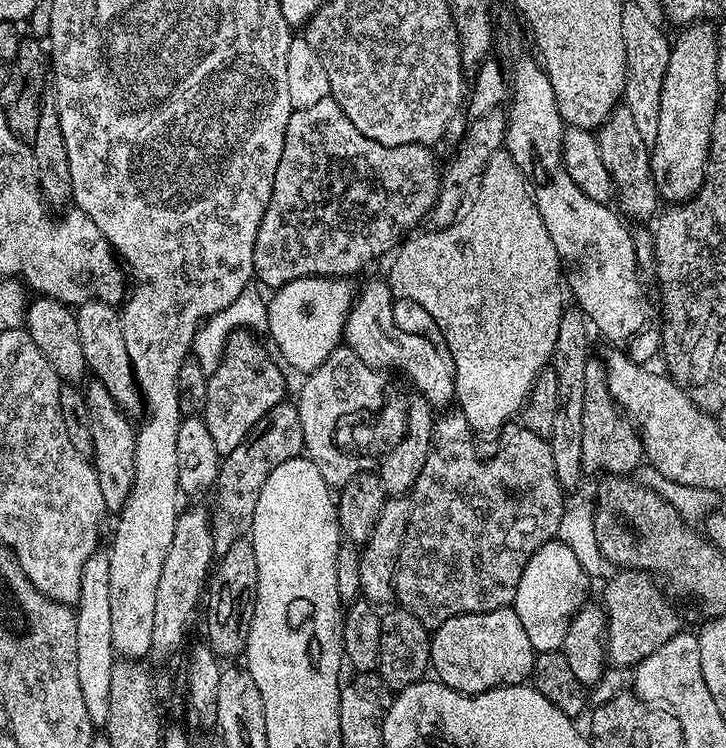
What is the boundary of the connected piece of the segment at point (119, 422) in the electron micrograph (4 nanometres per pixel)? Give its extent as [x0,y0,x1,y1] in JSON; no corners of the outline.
[82,379,136,514]

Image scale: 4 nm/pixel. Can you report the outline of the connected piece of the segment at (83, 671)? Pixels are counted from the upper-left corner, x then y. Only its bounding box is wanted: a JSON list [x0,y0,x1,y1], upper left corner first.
[74,552,116,727]

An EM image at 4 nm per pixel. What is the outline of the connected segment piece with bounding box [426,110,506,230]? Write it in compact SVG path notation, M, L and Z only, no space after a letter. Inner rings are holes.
M500 110L472 120L467 125L464 137L455 145L456 153L453 154L448 169L443 169L440 177L440 191L436 193L436 204L426 220L429 229L454 226L454 222L462 219L470 210L470 206L474 206L490 158L494 158L494 154L504 148L505 127L506 116Z

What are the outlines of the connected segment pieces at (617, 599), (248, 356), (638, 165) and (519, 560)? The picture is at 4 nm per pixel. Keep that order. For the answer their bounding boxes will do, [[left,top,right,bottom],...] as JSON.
[[604,569,682,668],[202,331,285,454],[595,106,661,221],[395,410,566,630]]

